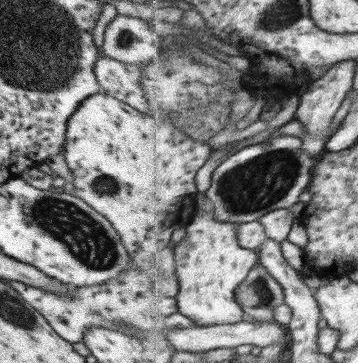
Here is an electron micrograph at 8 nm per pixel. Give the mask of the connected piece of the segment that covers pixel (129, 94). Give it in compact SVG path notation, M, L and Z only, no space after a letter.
M100 56L94 63L94 76L103 93L131 105L133 109L153 115L153 111L147 107L145 97L141 93L139 81L142 69L147 63L129 65L120 61Z

